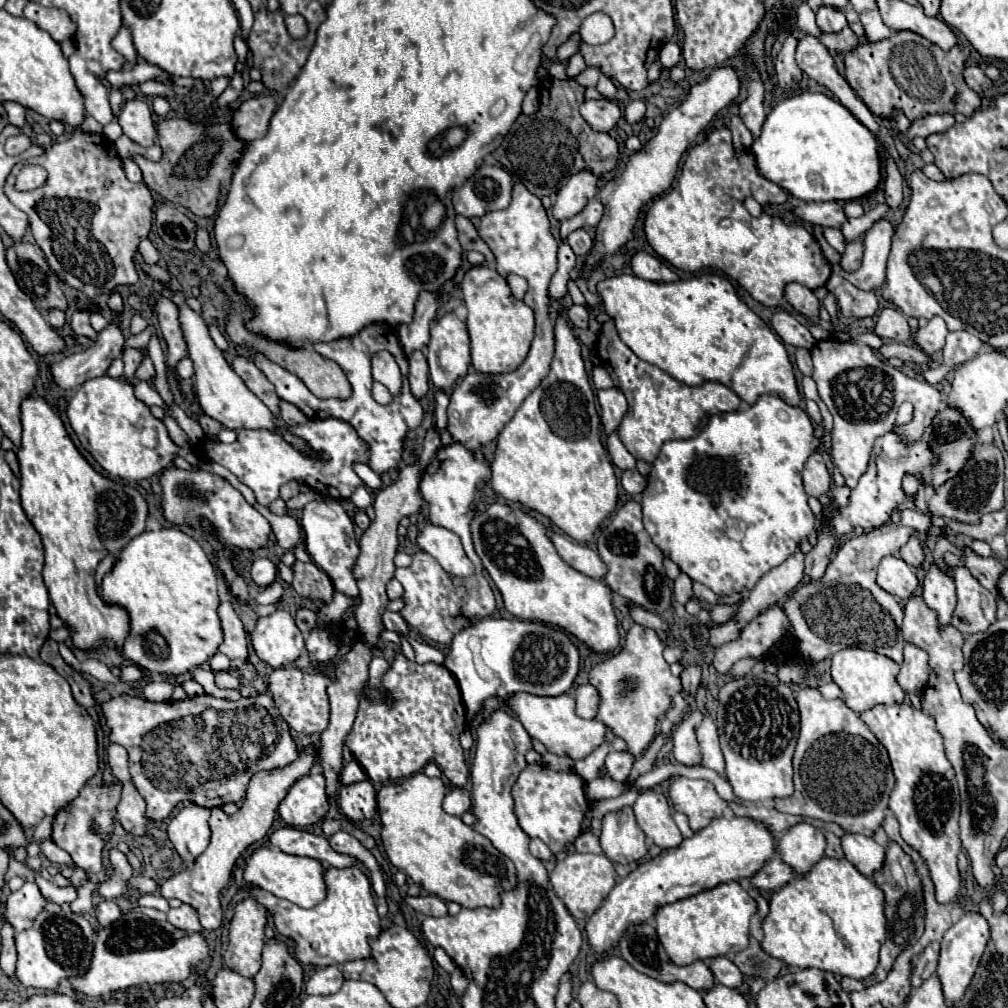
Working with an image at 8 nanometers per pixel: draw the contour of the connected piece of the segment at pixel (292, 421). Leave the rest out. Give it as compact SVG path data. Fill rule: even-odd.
M281 401L279 403L279 417L283 419L283 423L285 425L303 425L305 421L307 421L307 417L295 407L295 405L291 405L291 403L287 403L287 401Z

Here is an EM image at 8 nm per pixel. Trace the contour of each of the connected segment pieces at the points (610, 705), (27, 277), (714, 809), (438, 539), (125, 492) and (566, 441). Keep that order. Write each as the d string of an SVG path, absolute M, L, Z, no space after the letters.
M633 625L627 633L625 647L605 661L597 663L589 673L589 683L601 695L597 719L603 721L617 737L625 739L629 753L639 759L651 739L657 735L657 723L671 707L673 695L681 691L679 677L673 677L663 659L663 641L653 629Z
M15 241L7 247L7 263L19 287L35 301L39 311L45 313L47 307L59 307L61 311L67 309L67 299L59 289L59 279L35 243Z
M675 777L669 785L669 799L673 809L689 817L693 831L699 831L711 823L711 819L721 817L727 803L717 795L713 783L703 779Z
M427 525L419 537L419 547L437 559L437 563L453 577L471 577L475 573L473 563L465 555L459 537L443 527Z
M39 397L25 399L21 405L21 423L23 423L23 441L17 449L17 459L20 465L20 499L23 511L35 531L39 533L45 549L45 567L43 567L43 581L49 591L49 599L55 609L49 611L51 629L69 627L73 647L81 651L97 651L111 643L113 649L121 651L123 641L129 635L129 615L121 605L109 605L101 599L95 585L95 569L99 561L109 553L119 553L125 543L129 543L135 535L145 531L147 519L147 503L143 495L135 487L117 485L107 477L99 475L85 457L77 451L73 441L69 439L65 425L53 411L49 403Z
M563 313L555 319L555 357L551 371L499 433L491 471L491 487L497 495L545 515L575 541L589 541L617 505L617 479L605 447L601 445L595 395L585 373L581 347Z

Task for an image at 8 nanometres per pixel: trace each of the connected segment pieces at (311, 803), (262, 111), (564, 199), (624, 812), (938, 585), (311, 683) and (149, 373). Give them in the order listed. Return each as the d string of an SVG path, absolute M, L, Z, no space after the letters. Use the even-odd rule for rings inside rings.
M305 775L297 779L283 801L279 803L279 817L289 827L309 827L319 823L329 809L323 775Z
M271 93L241 103L241 107L233 115L235 135L241 141L259 139L259 135L265 135L267 123L271 121L275 109L277 109L277 95Z
M579 171L575 173L565 187L557 193L557 201L553 205L553 217L557 221L571 219L577 215L589 199L597 195L597 177L591 175L591 171Z
M623 807L621 811L607 813L601 829L603 853L615 863L633 863L645 857L645 835L639 831L633 809Z
M933 563L923 579L923 599L925 603L937 611L939 623L947 625L951 621L957 595L955 595L955 583L953 577L943 571L937 563Z
M293 667L275 669L269 675L269 693L281 713L281 717L289 723L291 729L301 731L305 735L315 735L327 727L327 693L325 693L325 677L319 677L315 673L303 673Z
M141 349L141 351L143 351L143 361L141 361L141 365L137 367L135 377L137 377L137 379L143 379L143 381L149 381L149 379L155 377L155 369L153 369L153 363L151 363L151 359L149 359L147 349Z

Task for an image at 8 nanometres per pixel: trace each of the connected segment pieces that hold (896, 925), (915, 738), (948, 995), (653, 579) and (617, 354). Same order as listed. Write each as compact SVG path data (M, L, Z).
M889 841L887 847L885 847L885 861L883 861L883 867L879 871L873 873L873 879L875 883L883 889L885 893L885 915L887 915L887 941L883 943L881 947L881 953L879 953L879 965L875 969L875 973L869 977L869 979L863 979L863 981L855 981L855 979L849 979L849 977L843 977L841 979L841 987L851 993L851 991L861 991L865 989L867 985L871 983L879 983L887 977L887 973L891 971L897 955L907 947L911 945L911 935L915 935L915 941L921 937L923 933L923 919L925 919L925 901L923 901L923 891L921 891L921 879L917 875L917 869L915 869L915 863L913 859L895 843L895 841Z
M909 703L873 707L861 713L861 719L889 753L897 779L889 799L889 809L901 825L901 837L925 859L937 889L937 899L941 903L963 905L965 899L959 897L961 877L957 869L957 855L961 851L957 835L959 789L953 767L943 749L943 737L935 729L935 721Z
M965 911L963 917L945 933L945 937L941 941L941 957L939 957L937 975L941 979L947 1005L953 1007L963 997L963 991L967 989L967 985L971 983L971 979L975 975L975 969L979 965L979 959L985 951L987 941L989 941L989 925L987 925L985 917L975 911Z
M635 501L625 503L609 519L609 523L599 531L597 549L603 563L607 565L607 573L603 579L615 593L629 599L633 605L643 607L657 615L671 607L671 587L663 569L663 553L651 541L651 537L643 527L639 503Z
M607 321L597 337L597 355L605 367L611 367L617 387L629 401L629 409L619 425L619 439L635 459L643 459L653 465L657 453L665 441L695 437L707 419L717 413L739 409L741 399L725 385L717 381L707 381L699 387L689 387L659 367L639 359L617 335L613 321Z

